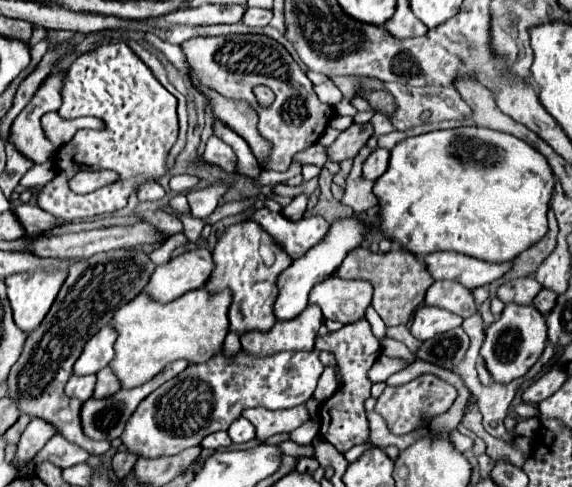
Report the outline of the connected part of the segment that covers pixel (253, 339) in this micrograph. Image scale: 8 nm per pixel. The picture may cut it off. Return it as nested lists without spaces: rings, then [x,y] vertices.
[[[309,304],[297,318],[289,322],[275,322],[267,332],[247,332],[241,336],[243,350],[263,356],[279,350],[313,350],[323,314],[319,306]]]

